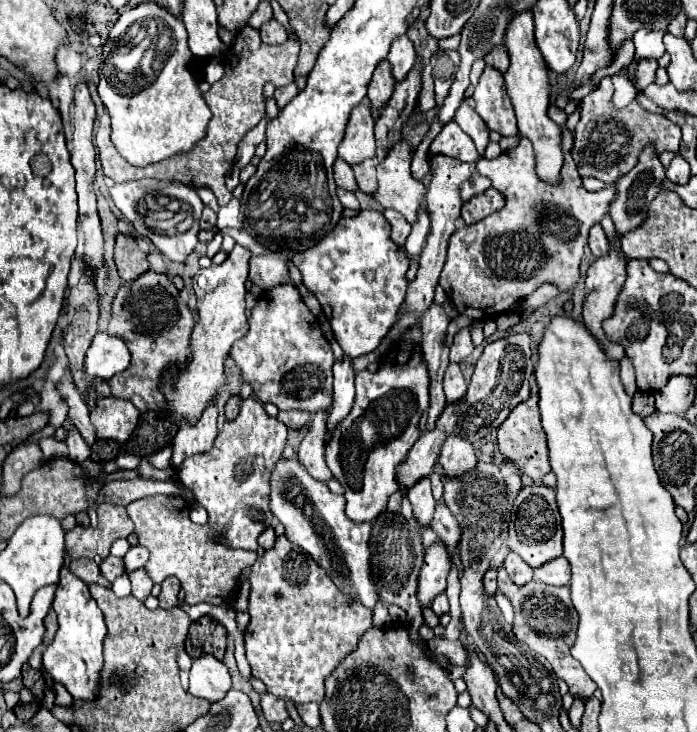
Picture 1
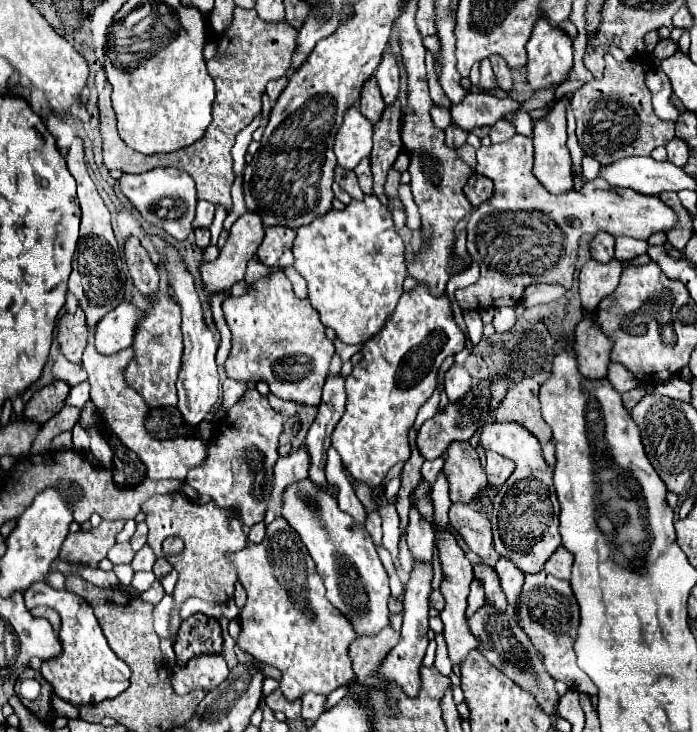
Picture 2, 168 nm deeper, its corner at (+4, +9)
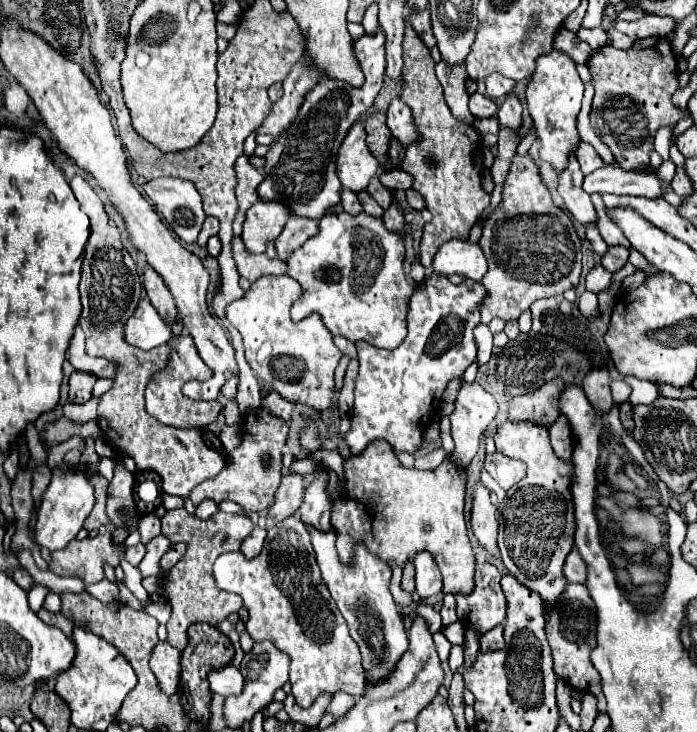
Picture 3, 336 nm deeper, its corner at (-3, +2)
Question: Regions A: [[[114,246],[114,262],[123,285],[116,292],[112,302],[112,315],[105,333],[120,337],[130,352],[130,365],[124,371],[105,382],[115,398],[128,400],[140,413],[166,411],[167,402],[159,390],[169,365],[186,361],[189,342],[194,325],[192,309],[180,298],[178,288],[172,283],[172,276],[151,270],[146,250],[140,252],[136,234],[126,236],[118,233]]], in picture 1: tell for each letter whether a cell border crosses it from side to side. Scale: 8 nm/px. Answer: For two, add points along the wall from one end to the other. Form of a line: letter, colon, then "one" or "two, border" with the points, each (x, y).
A: two, border (150, 269), (143, 271), (134, 279), (123, 283)

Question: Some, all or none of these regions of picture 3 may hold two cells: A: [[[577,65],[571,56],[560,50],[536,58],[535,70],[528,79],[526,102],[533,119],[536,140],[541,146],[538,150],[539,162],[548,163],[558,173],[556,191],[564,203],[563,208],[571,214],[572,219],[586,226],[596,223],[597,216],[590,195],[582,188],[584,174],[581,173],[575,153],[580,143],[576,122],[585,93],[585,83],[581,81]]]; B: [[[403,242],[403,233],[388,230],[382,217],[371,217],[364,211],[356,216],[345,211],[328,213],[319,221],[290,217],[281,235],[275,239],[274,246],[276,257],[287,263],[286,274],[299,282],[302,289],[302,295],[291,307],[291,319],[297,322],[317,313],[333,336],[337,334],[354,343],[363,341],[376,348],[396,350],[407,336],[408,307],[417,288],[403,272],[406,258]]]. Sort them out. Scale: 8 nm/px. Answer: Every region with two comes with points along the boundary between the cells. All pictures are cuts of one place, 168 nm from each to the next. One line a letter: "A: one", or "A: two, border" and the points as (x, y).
A: two, border (574, 152), (567, 157), (565, 168), (558, 173)
B: two, border (318, 221), (317, 231), (314, 235), (298, 247), (286, 259), (287, 262)

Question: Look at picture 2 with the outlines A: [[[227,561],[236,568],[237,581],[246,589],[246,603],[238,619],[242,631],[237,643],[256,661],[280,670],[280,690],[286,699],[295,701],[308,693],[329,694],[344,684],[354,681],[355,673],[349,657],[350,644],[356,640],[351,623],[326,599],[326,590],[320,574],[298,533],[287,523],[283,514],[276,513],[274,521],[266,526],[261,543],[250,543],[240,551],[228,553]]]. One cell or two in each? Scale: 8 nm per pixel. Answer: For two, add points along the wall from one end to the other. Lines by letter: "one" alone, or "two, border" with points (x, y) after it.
A: one

